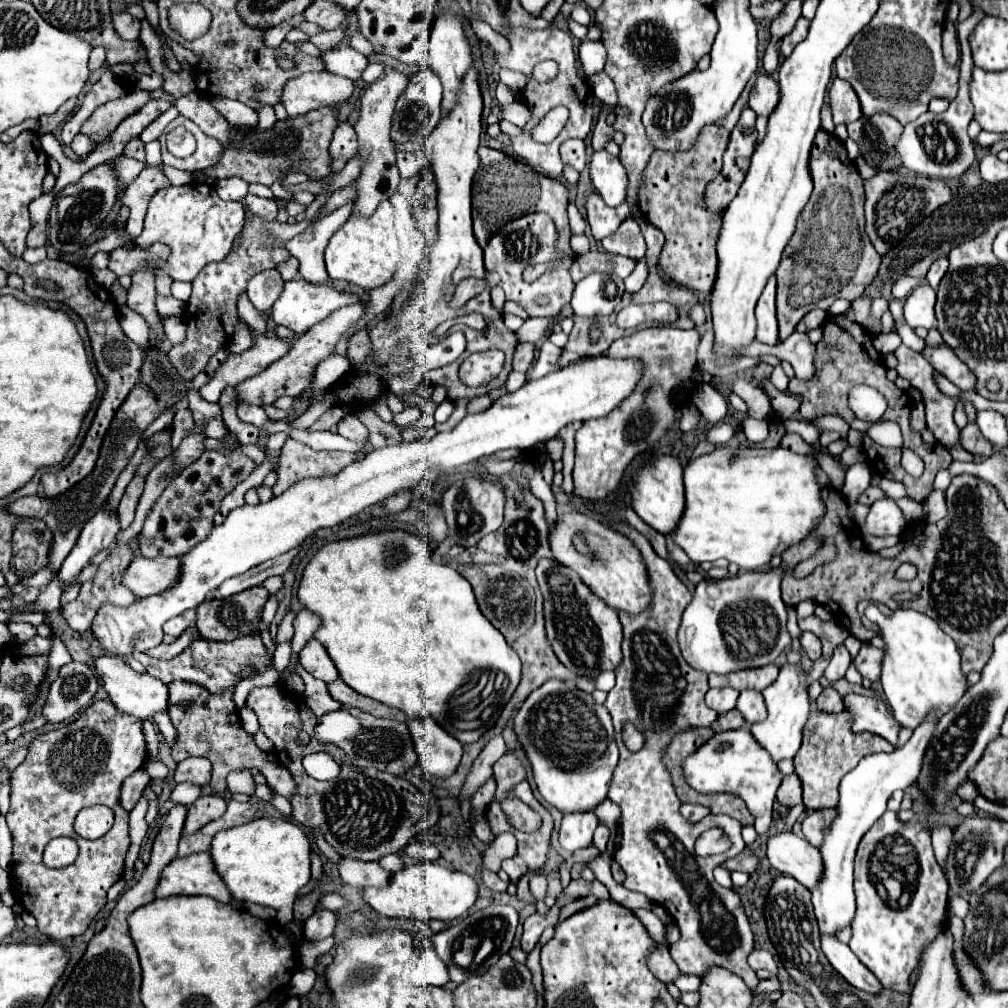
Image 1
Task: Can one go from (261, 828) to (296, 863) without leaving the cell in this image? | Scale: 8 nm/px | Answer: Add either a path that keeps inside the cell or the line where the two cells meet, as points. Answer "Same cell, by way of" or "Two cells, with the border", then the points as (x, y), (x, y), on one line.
Same cell, by way of (280, 849)

